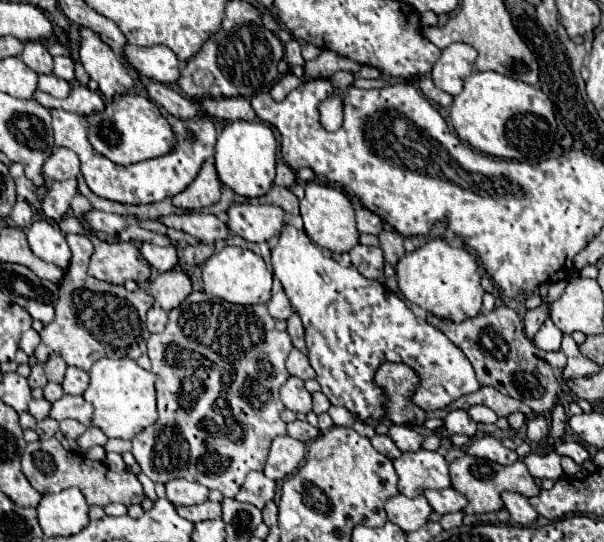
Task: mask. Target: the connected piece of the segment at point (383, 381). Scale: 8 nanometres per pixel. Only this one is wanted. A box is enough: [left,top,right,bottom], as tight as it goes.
[373,364,429,424]

